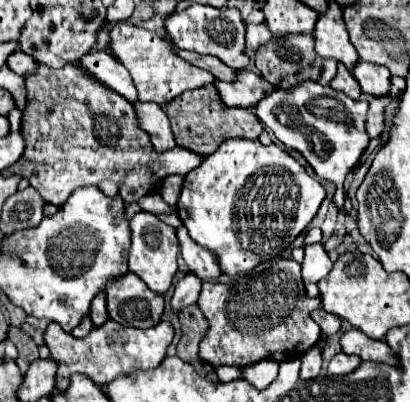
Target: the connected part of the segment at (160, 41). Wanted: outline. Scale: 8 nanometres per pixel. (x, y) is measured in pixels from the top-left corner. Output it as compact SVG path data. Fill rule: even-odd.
M122 22L112 28L110 36L112 36L112 42L110 42L112 54L116 54L116 58L130 70L132 80L138 88L140 102L156 102L162 106L186 90L196 90L196 88L214 84L216 80L208 70L202 70L198 66L192 66L190 62L184 62L174 50L172 42L164 36L158 36L156 32Z

